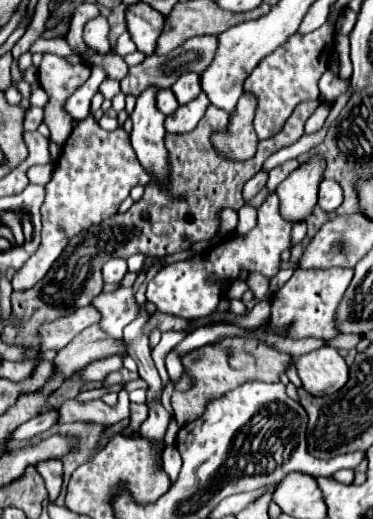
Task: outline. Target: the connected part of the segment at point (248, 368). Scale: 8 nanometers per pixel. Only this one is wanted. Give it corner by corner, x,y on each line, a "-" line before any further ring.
232,337
224,339
220,345
204,345
202,349
186,355
182,359
184,371
190,373
194,379
194,389
186,393
174,393
172,395
172,409
174,409
174,419
180,427
186,423
198,419
198,415
204,413
204,405
210,399
222,397
222,393
236,389
238,385
258,379
266,383
278,383
280,375
286,373
286,369
294,363
292,355
280,353
272,345
256,339
242,339
242,337

